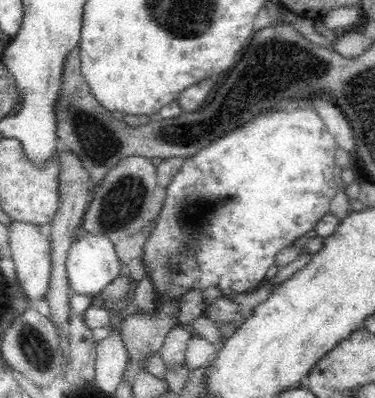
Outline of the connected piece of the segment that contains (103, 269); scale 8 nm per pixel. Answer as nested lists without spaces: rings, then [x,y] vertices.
[[[87,233],[81,239],[77,239],[71,245],[65,262],[71,293],[89,295],[92,299],[95,296],[99,296],[109,283],[120,276],[120,263],[116,253],[115,245],[109,242],[106,235]]]

